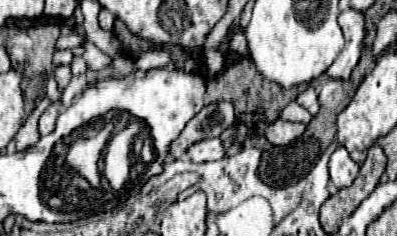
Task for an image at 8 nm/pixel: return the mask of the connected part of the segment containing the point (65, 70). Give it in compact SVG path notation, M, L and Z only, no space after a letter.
M56 66L56 70L54 70L54 78L56 78L56 82L58 82L60 88L66 88L66 84L68 84L70 78L72 78L70 66Z

